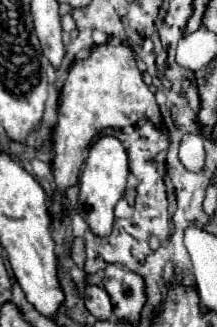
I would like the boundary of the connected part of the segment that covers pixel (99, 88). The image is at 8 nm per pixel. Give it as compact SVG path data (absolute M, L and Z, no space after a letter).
M105 42L91 48L85 60L77 60L63 84L59 96L59 118L53 128L55 156L53 156L53 174L57 182L57 192L63 194L71 184L79 180L81 166L85 162L85 152L91 140L105 128L125 128L137 124L141 116L147 116L155 126L161 128L161 114L155 102L153 90L143 82L143 76L137 68L135 54L125 44Z

